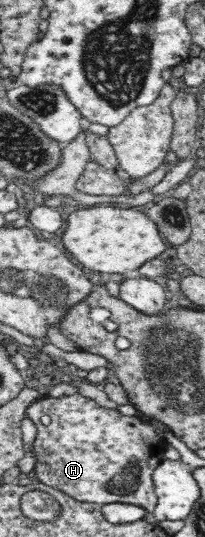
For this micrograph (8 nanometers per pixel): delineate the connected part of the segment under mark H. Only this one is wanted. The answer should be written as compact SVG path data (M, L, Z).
M77 392L62 398L45 396L34 401L26 412L38 429L33 470L39 482L80 502L100 506L120 502L153 512L158 496L152 472L163 462L167 447L157 437L155 428L137 417L104 408Z

